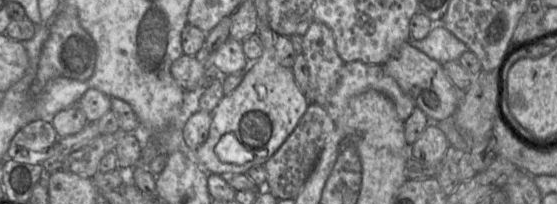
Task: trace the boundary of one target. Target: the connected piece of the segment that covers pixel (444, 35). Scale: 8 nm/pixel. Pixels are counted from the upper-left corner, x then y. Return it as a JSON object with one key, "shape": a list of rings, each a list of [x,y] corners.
{"shape":[[[435,24],[423,40],[409,39],[409,44],[440,64],[458,61],[467,46],[442,24]]]}

